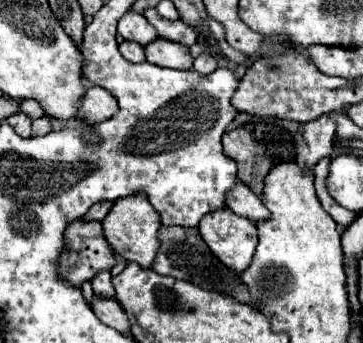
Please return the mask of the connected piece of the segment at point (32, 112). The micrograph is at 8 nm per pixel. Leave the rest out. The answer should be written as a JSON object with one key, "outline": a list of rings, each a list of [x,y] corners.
{"outline":[[[21,100],[21,110],[27,112],[27,116],[31,116],[31,118],[45,116],[45,110],[37,100]]]}

